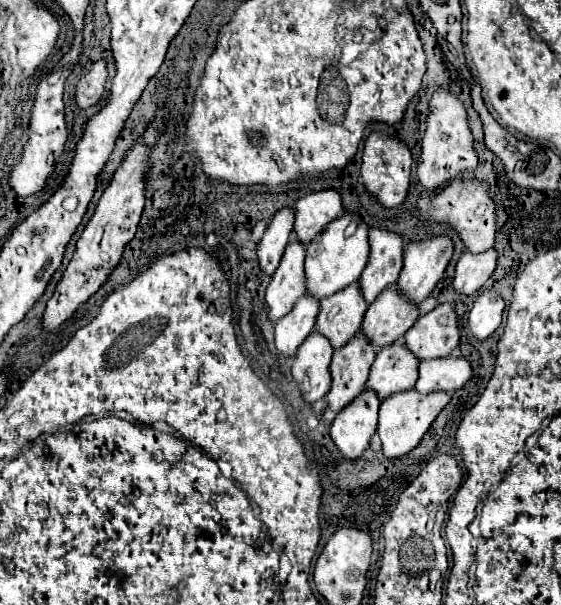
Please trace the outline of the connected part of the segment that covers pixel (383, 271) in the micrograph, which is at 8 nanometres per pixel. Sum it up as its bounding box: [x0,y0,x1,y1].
[358,229,404,303]

